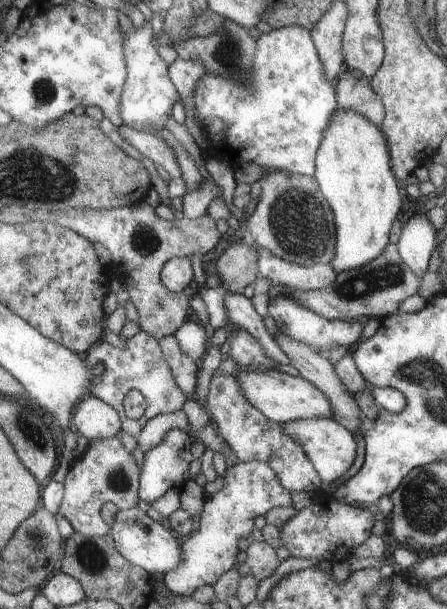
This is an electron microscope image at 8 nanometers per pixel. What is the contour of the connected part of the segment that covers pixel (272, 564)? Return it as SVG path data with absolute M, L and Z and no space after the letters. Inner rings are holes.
M251 540L245 545L246 561L241 563L239 573L252 574L258 580L270 578L281 563L276 549L266 542Z

